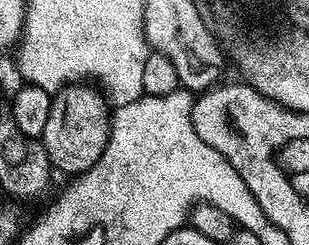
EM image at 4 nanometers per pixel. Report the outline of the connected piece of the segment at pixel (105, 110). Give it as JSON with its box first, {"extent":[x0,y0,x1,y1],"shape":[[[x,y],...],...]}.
{"extent":[40,83,112,175],"shape":[[[71,83],[63,85],[52,96],[52,111],[48,114],[48,123],[40,138],[51,166],[62,173],[81,175],[104,155],[104,147],[110,138],[112,109],[107,98],[102,97],[90,83]]]}

